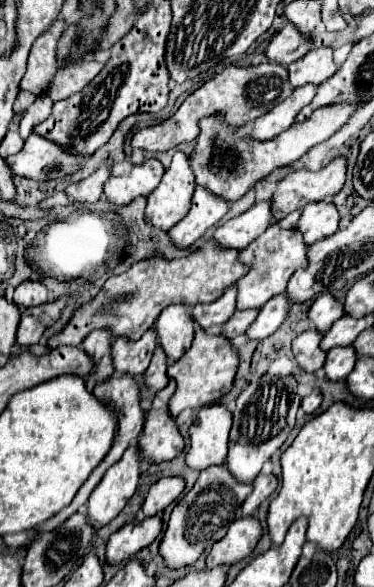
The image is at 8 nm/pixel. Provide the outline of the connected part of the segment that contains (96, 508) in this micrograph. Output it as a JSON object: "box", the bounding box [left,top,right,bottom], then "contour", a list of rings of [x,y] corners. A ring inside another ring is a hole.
{"box":[87,445,143,529],"contour":[[[131,445],[123,457],[111,465],[101,479],[101,483],[95,487],[87,501],[87,519],[89,525],[99,529],[105,527],[111,519],[115,519],[121,509],[127,505],[131,495],[137,489],[139,483],[139,465],[143,463],[139,451],[135,445]]]}

